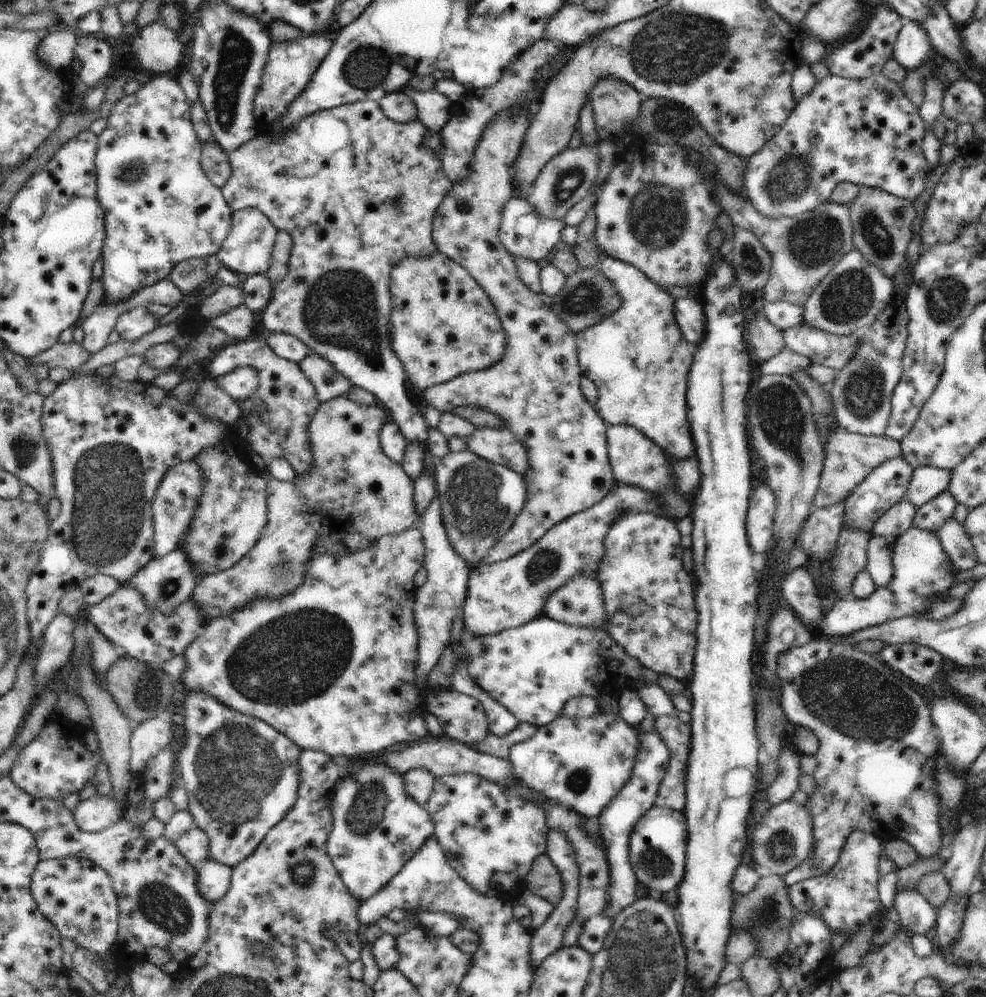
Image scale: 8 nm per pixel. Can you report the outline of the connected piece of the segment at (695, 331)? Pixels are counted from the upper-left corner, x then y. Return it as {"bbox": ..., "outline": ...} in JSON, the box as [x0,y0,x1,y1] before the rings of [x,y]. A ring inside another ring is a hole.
{"bbox":[675,297,706,345],"outline":[[[694,297],[675,299],[675,317],[682,336],[692,345],[704,338],[706,316],[704,308]]]}

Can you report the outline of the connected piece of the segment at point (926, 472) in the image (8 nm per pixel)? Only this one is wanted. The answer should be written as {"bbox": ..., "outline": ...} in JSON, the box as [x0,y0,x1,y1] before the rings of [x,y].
{"bbox":[903,466,951,508],"outline":[[[925,466],[914,470],[910,484],[903,499],[916,508],[930,502],[944,492],[951,479],[951,470]]]}

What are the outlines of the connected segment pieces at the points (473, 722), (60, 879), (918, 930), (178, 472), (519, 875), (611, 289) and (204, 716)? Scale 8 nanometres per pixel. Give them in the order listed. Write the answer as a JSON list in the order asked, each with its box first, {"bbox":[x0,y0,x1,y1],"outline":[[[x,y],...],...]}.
[{"bbox":[426,689,488,746],"outline":[[[429,689],[426,696],[427,709],[436,716],[445,736],[469,746],[482,742],[488,736],[485,710],[477,698],[452,689],[432,691]]]},{"bbox":[31,857,119,955],"outline":[[[60,857],[40,861],[31,876],[31,893],[44,916],[80,947],[97,955],[112,953],[119,927],[119,906],[112,877],[87,858]]]},{"bbox":[894,889,938,935],"outline":[[[916,889],[898,891],[894,907],[900,916],[900,927],[911,935],[925,935],[936,926],[938,910]]]},{"bbox":[152,459,203,558],"outline":[[[194,459],[177,464],[165,474],[152,501],[155,558],[163,557],[179,548],[178,543],[188,530],[199,500],[203,496],[203,486],[201,467]]]},{"bbox":[428,773,550,904],"outline":[[[474,773],[444,775],[436,780],[428,799],[428,810],[435,824],[434,836],[442,847],[449,865],[471,886],[471,889],[514,904],[526,889],[527,874],[534,861],[547,852],[550,828],[546,811],[536,803],[521,799],[506,787]]]},{"bbox":[550,267,623,333],"outline":[[[596,267],[576,271],[567,277],[564,288],[553,298],[554,304],[550,310],[563,320],[573,333],[579,333],[588,327],[601,323],[612,316],[623,303],[613,282]]]},{"bbox":[177,691,302,868],"outline":[[[181,691],[178,695],[177,704],[185,716],[184,728],[186,730],[186,743],[183,748],[177,748],[177,773],[179,781],[186,789],[188,795],[188,810],[192,815],[194,826],[201,828],[209,836],[210,852],[209,858],[216,862],[231,866],[234,868],[241,862],[244,862],[256,849],[257,846],[264,840],[270,829],[273,829],[283,818],[290,812],[291,806],[297,799],[297,790],[299,785],[299,768],[298,759],[302,749],[291,741],[285,734],[276,730],[271,724],[256,718],[255,716],[238,712],[237,710],[227,707],[224,703],[218,702],[206,693],[196,691]]]}]

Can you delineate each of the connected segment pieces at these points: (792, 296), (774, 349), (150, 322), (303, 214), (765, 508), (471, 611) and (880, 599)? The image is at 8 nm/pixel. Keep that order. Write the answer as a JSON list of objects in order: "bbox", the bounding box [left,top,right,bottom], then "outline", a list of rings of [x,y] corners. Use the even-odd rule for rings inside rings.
[{"bbox":[713,178,853,307],"outline":[[[718,178],[715,180],[713,195],[721,202],[723,218],[729,219],[739,229],[753,232],[771,254],[772,262],[768,276],[769,279],[763,288],[766,303],[786,301],[790,304],[803,307],[814,292],[814,289],[853,248],[853,226],[849,206],[832,203],[828,200],[824,204],[817,206],[814,210],[806,213],[775,219],[760,214],[744,196],[735,195],[732,191],[729,191],[726,185],[718,180]]]},{"bbox":[744,311,786,363],"outline":[[[764,311],[758,312],[745,327],[744,337],[747,346],[750,346],[748,350],[752,350],[756,360],[762,363],[786,350],[783,330],[770,322]]]},{"bbox":[115,306,158,341],"outline":[[[137,306],[119,316],[115,329],[125,341],[135,341],[158,327],[158,319],[154,318],[145,306]]]},{"bbox":[221,101,453,480],"outline":[[[356,101],[333,109],[324,109],[302,119],[290,130],[285,131],[278,141],[272,139],[270,134],[265,131],[231,152],[229,154],[231,175],[221,191],[232,212],[235,213],[248,207],[258,209],[270,219],[270,222],[277,230],[286,231],[293,240],[287,275],[273,289],[272,298],[262,312],[262,324],[271,333],[288,333],[298,337],[314,353],[328,359],[334,365],[334,368],[340,374],[346,375],[346,378],[354,386],[371,392],[377,398],[378,404],[390,410],[392,420],[399,426],[408,443],[426,445],[423,465],[431,477],[436,480],[437,460],[428,451],[428,426],[425,416],[420,414],[420,410],[408,398],[408,390],[406,390],[407,376],[404,367],[390,346],[392,297],[389,289],[390,271],[394,268],[394,265],[397,265],[398,261],[401,261],[405,256],[431,255],[434,251],[438,251],[431,235],[432,221],[434,213],[440,206],[442,199],[448,194],[453,182],[450,182],[443,173],[441,160],[437,154],[432,149],[425,147],[426,137],[430,134],[432,133],[418,119],[407,123],[397,123],[390,120],[382,112],[377,101]]]},{"bbox":[747,484,776,554],"outline":[[[764,484],[752,494],[750,508],[747,510],[748,542],[756,554],[766,554],[770,550],[768,544],[772,538],[775,512],[776,499],[774,493],[768,485]]]},{"bbox":[462,483,668,636],"outline":[[[616,483],[597,505],[564,519],[553,529],[548,530],[540,540],[537,540],[524,552],[502,562],[489,565],[480,564],[480,566],[472,569],[467,586],[467,597],[462,608],[464,629],[480,636],[519,627],[542,616],[547,600],[567,582],[580,577],[584,571],[589,577],[596,574],[605,553],[606,535],[619,517],[630,512],[634,514],[652,513],[668,518],[667,512],[663,509],[663,504],[654,493],[635,486]]]},{"bbox":[816,527,965,640],"outline":[[[910,527],[891,542],[893,579],[886,586],[878,587],[868,598],[846,598],[838,601],[824,616],[823,626],[816,634],[834,640],[847,639],[853,632],[873,627],[902,617],[925,618],[943,621],[954,616],[965,600],[952,598],[949,591],[957,584],[953,573],[955,566],[945,553],[936,533]]]}]

